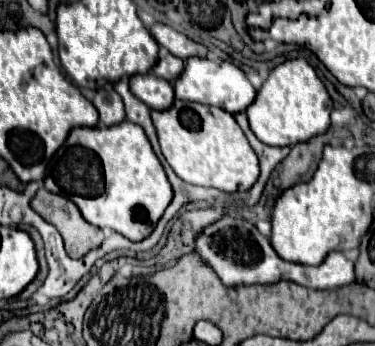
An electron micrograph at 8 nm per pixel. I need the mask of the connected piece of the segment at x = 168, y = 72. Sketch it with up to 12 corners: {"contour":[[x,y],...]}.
{"contour":[[168,50],[158,52],[152,72],[172,82],[180,76],[184,62]]}

